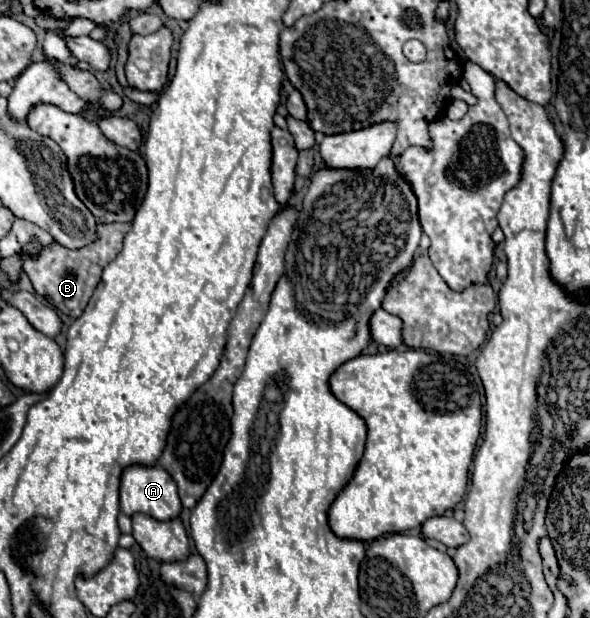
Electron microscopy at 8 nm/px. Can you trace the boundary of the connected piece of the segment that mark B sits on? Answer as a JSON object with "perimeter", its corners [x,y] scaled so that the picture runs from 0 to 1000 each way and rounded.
{"perimeter":[[[169,362],[166,366],[169,388],[136,405],[108,405],[108,398],[92,392],[88,398],[78,398],[61,421],[44,421],[41,440],[47,443],[64,479],[78,482],[85,495],[92,495],[95,502],[122,515],[132,515],[142,505],[142,495],[149,492],[156,472],[169,456],[169,443],[176,430],[183,430],[183,424],[190,424],[203,411],[207,388],[217,379],[217,372],[220,362]]]}

